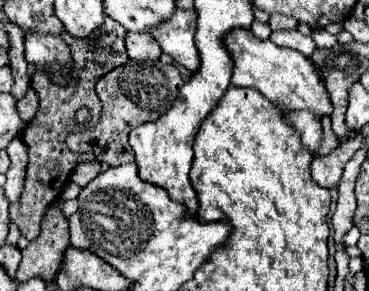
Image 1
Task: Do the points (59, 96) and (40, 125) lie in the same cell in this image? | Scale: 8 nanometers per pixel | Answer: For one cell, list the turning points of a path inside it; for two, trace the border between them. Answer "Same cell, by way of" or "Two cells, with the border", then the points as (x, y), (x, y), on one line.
Same cell, by way of (52, 111)

